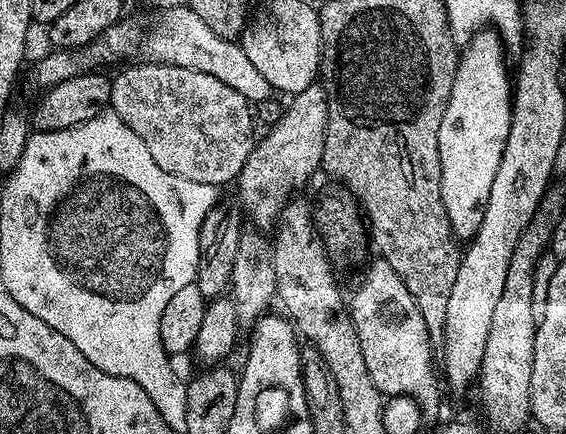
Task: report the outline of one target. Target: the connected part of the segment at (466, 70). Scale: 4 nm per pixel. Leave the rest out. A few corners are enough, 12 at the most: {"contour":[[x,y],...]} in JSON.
{"contour":[[503,41],[461,49],[440,122],[442,201],[478,233],[508,138]]}

